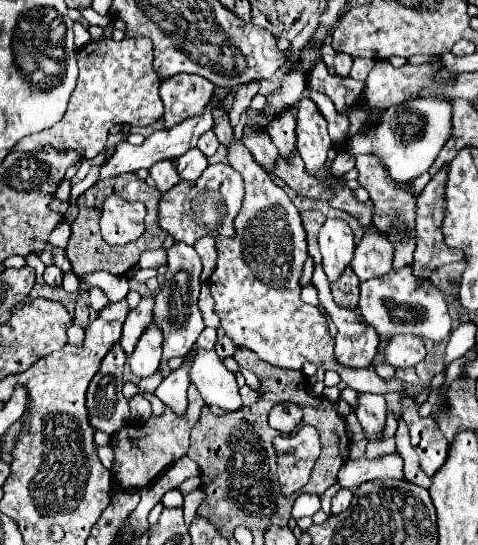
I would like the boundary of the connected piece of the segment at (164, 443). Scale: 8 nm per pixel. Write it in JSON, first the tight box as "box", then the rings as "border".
{"box":[110,385,204,489],"border":[[[190,385],[190,389],[188,389],[188,413],[184,417],[174,415],[166,407],[166,413],[160,419],[150,417],[148,423],[144,423],[144,425],[126,425],[116,435],[112,435],[110,447],[112,447],[114,457],[116,457],[114,483],[118,483],[122,487],[142,489],[148,483],[152,483],[154,477],[158,477],[168,465],[172,465],[174,461],[184,457],[188,453],[188,445],[190,445],[188,443],[190,429],[198,421],[202,407],[204,407],[204,401],[202,401],[200,393],[196,391],[194,385]]]}

